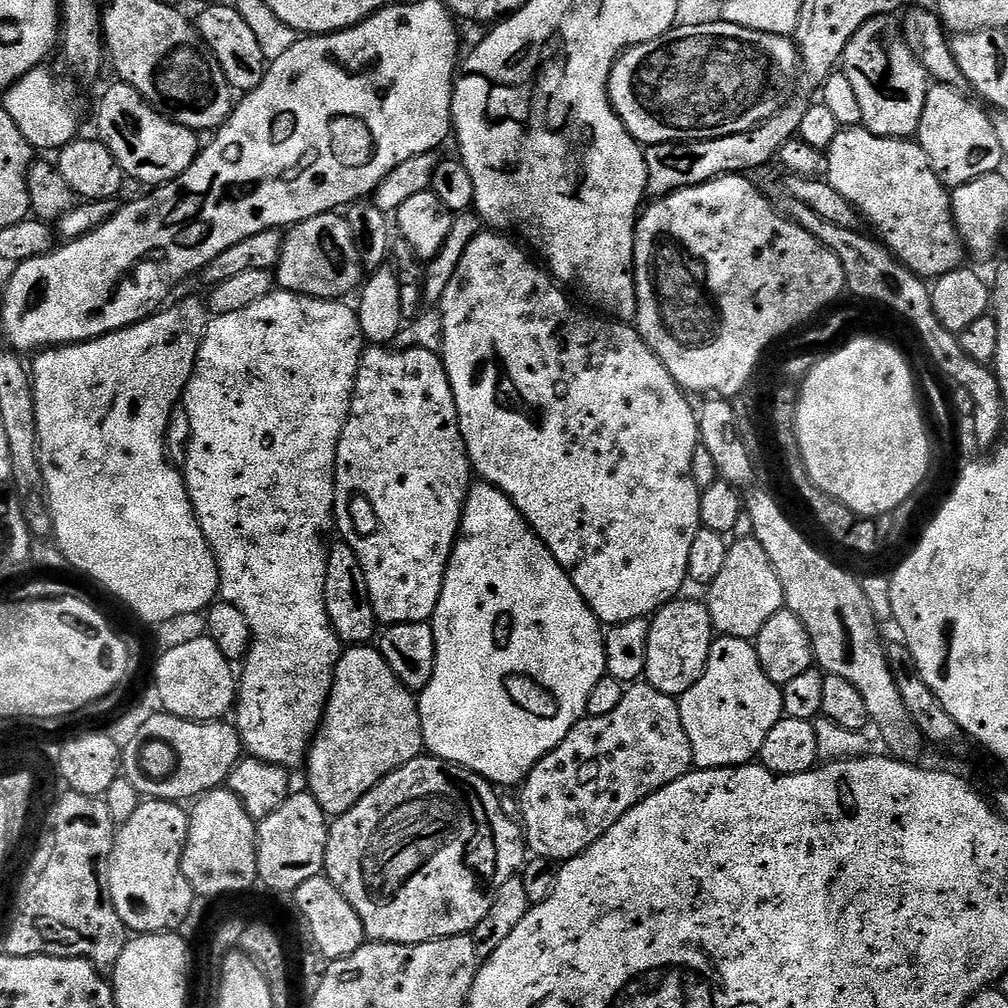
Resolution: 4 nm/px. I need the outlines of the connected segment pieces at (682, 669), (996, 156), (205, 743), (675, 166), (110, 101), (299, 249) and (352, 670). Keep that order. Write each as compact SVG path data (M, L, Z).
M677 598L668 601L654 613L648 626L648 649L643 679L654 690L679 698L702 678L706 670L708 655L712 649L714 629L708 613L707 603Z
M947 84L929 87L918 133L918 143L922 146L934 174L949 190L966 182L974 182L974 178L1000 172L1000 163L1006 160L993 121L987 120L976 109L975 99L967 100L964 95L961 89L950 88Z
M162 711L156 717L147 719L135 731L130 744L122 750L122 775L134 784L140 784L140 748L144 748L144 740L168 740L168 744L176 748L176 756L180 756L180 768L176 768L176 776L172 776L172 780L164 780L164 784L148 784L148 780L144 780L148 798L154 800L185 802L184 800L199 798L210 789L221 787L232 772L232 767L242 758L240 733L231 723L219 720L183 720Z
M781 107L780 111L769 120L749 132L730 134L713 140L689 140L675 144L653 144L644 153L644 161L648 167L647 195L652 198L669 196L690 186L704 184L719 176L733 174L752 174L755 168L775 161L783 144L795 137L800 130L804 108Z
M115 82L104 92L100 100L100 113L96 116L96 128L100 143L107 146L110 154L118 162L118 166L124 171L125 177L137 180L140 184L152 184L159 186L176 180L188 169L199 156L202 147L202 140L197 133L191 132L186 126L175 124L173 120L167 120L160 115L155 108L150 107L146 101L129 84Z
M339 211L335 212L323 212L322 214L318 214L314 218L310 218L309 220L303 220L300 224L291 225L284 232L284 245L282 246L282 250L280 251L280 262L276 265L274 269L274 280L277 285L285 292L294 292L297 296L313 296L316 300L338 300L343 301L344 296L348 296L357 291L361 287L362 284L362 275L360 276L360 272L362 273L362 252L358 247L358 236L354 231L351 224L348 223L347 219Z
M345 647L340 653L340 660L336 663L334 678L332 679L332 688L328 692L328 704L324 707L324 716L320 720L320 729L318 729L315 736L312 737L312 743L306 757L306 769L308 768L308 784L306 784L306 788L307 791L312 793L312 797L316 799L318 806L322 806L322 810L330 818L346 814L346 810L350 810L355 806L371 788L378 786L378 782L382 782L382 778L386 778L394 770L406 766L406 762L418 758L424 751L425 746L424 735L422 734L422 722L420 721L420 705L417 697L414 695L413 689L405 686L394 674L394 670L390 670L390 666L386 662L384 655L380 653L379 647Z

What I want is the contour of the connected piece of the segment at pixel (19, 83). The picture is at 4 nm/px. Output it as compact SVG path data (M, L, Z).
M48 66L32 68L22 78L18 78L3 93L2 106L10 118L14 118L14 126L31 144L33 149L65 148L72 140L77 139L80 128L80 112L76 109L76 88L68 80L59 80Z

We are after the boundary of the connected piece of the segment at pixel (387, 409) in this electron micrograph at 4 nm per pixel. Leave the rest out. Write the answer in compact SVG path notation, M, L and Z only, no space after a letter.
M368 346L360 357L360 369L356 375L356 385L352 391L352 405L348 411L348 421L340 435L336 447L336 506L334 509L334 528L340 531L339 539L354 550L362 566L364 581L368 587L368 597L377 621L381 625L423 624L431 621L442 594L444 575L448 569L448 559L452 557L452 548L460 536L460 519L464 513L464 503L468 489L474 483L472 463L468 460L468 448L460 433L460 419L454 402L452 387L444 369L444 361L436 352L415 347L397 350L392 346Z

